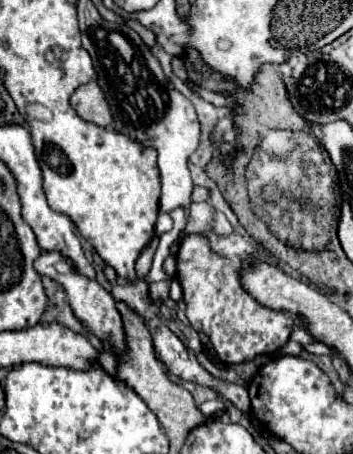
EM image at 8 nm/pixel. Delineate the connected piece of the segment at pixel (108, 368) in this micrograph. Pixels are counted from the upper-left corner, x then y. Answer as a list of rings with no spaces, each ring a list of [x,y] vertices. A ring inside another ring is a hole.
[[[102,349],[102,351],[98,351],[98,359],[100,359],[100,365],[104,367],[106,373],[114,375],[118,371],[118,359],[112,353],[108,353],[108,351]]]

